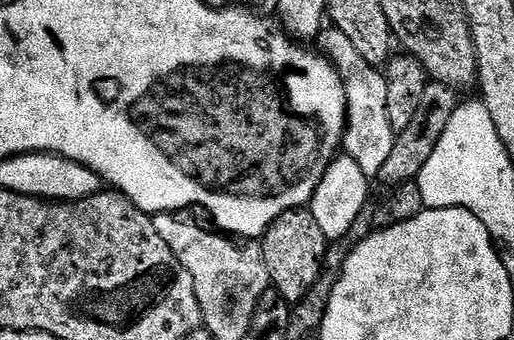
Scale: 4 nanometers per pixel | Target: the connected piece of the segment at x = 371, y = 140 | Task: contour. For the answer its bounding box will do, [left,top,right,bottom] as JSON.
[315,27,396,179]

